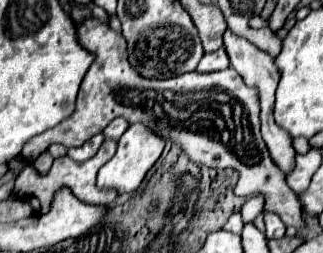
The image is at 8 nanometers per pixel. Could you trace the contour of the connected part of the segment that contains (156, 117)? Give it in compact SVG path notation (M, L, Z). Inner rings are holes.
M90 17L78 25L78 41L82 47L96 53L90 65L76 101L76 111L46 133L30 139L22 157L34 161L40 153L48 149L50 143L62 143L64 147L78 147L92 135L102 133L102 129L116 117L124 117L130 125L144 123L158 137L172 141L184 151L184 155L200 165L216 169L238 169L240 179L236 185L236 195L266 195L266 211L276 211L288 227L296 227L298 233L304 231L306 219L302 215L302 205L298 195L286 185L284 175L272 163L266 143L260 135L258 121L258 97L252 87L236 83L236 71L224 69L214 73L184 73L172 79L144 79L134 73L126 57L126 41L122 35L114 33L106 23ZM220 91L232 95L232 99L220 99Z

